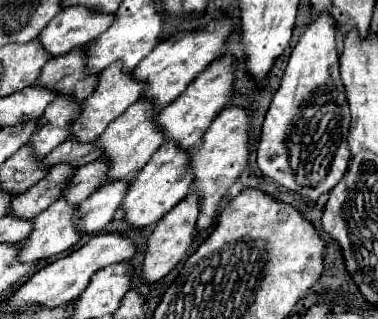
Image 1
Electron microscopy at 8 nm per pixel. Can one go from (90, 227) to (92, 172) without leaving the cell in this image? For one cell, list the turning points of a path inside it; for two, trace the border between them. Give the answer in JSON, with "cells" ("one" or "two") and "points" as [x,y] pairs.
{"cells":"two","points":[[78,204],[81,204],[83,201],[86,201],[95,191],[98,191],[101,187],[103,187],[105,183],[108,183],[109,181]]}

